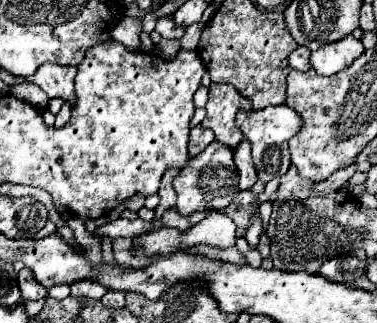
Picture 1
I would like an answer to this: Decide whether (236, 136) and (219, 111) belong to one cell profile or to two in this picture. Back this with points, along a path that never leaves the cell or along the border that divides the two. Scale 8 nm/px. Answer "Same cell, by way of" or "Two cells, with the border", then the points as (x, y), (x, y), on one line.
Same cell, by way of (231, 141)

